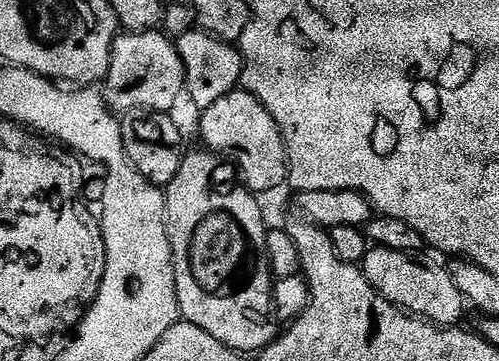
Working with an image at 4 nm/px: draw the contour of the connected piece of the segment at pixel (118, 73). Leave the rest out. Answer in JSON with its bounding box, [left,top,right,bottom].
[105,30,187,112]

